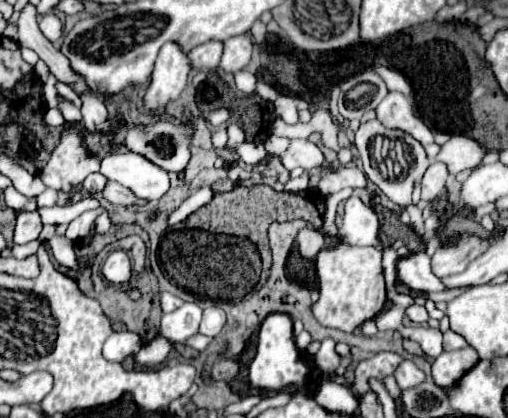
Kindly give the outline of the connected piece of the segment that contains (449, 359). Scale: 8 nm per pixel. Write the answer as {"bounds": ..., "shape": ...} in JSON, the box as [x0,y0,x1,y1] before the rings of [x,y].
{"bounds":[431,347,479,387],"shape":[[[463,347],[451,353],[441,353],[431,365],[431,377],[439,387],[449,387],[461,379],[479,361],[479,355],[471,347]]]}

